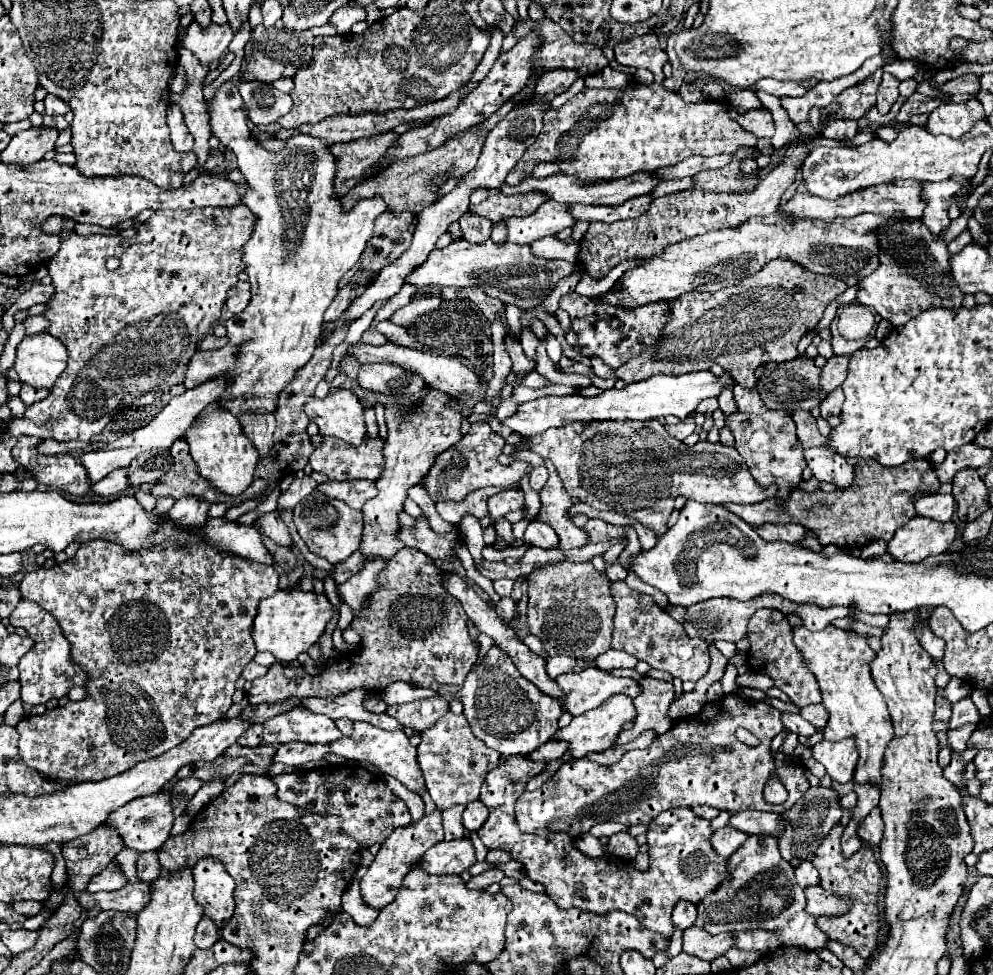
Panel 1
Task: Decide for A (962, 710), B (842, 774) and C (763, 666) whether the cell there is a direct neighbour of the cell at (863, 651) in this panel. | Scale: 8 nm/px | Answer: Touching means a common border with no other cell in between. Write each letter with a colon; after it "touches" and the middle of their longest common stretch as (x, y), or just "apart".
A: apart
B: touches (855, 746)
C: touches (806, 665)

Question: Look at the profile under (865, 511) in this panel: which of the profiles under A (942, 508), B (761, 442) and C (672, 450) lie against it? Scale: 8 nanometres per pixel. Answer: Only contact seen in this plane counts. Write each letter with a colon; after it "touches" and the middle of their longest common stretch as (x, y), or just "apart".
A: touches (915, 508)
B: touches (789, 495)
C: touches (747, 503)

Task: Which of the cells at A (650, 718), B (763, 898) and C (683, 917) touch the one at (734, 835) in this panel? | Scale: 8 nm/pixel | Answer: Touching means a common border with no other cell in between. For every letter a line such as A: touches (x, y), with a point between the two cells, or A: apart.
A: apart
B: touches (739, 847)
C: apart

